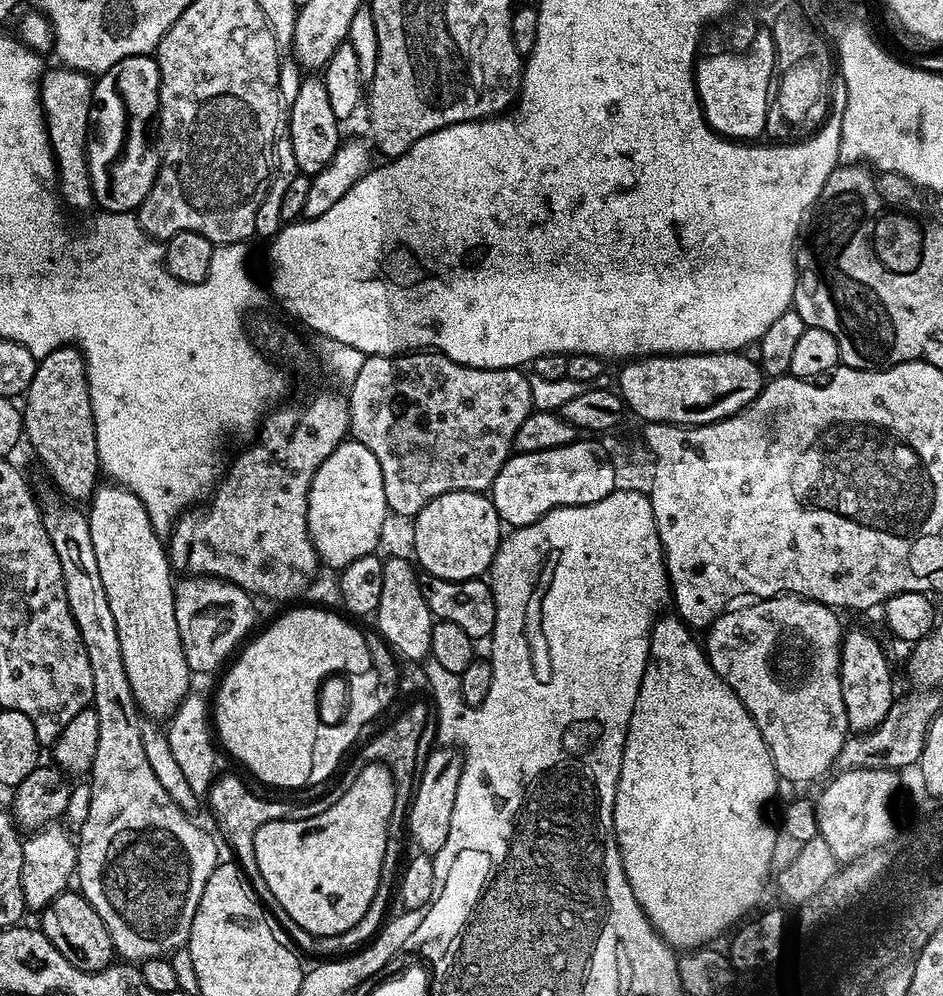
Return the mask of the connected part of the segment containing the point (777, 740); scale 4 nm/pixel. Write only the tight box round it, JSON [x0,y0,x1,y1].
[706,594,850,784]

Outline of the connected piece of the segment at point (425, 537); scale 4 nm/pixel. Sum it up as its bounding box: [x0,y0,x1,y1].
[411,490,502,580]

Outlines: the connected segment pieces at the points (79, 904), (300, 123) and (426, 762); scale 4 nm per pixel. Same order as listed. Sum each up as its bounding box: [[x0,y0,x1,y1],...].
[[38,890,114,972],[286,74,342,178],[406,746,464,854]]

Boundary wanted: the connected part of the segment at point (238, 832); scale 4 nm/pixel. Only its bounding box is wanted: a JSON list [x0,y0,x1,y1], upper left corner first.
[206,774,296,901]

